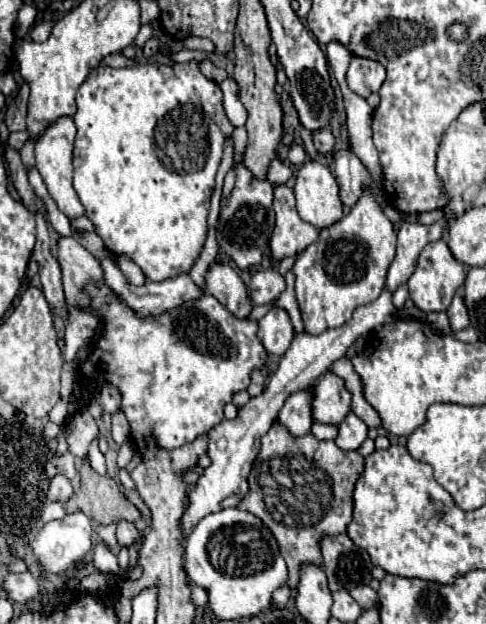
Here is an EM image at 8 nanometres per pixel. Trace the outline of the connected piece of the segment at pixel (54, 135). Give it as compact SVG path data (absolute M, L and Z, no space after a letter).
M58 117L46 131L36 139L36 169L40 171L48 193L56 201L58 209L66 213L68 217L72 215L82 215L84 207L72 187L72 147L74 147L74 137L76 137L76 127L72 117Z

